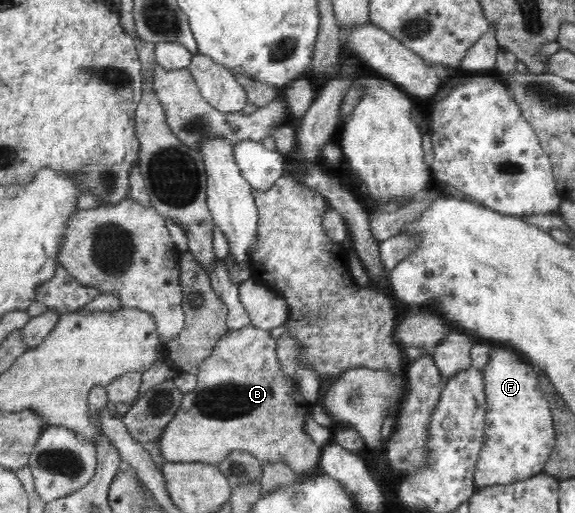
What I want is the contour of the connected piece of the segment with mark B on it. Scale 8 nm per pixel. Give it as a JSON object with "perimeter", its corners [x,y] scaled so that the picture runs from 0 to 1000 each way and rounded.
{"perimeter":[[[430,634],[412,643],[397,643],[391,653],[384,655],[384,661],[374,671],[367,692],[357,698],[344,715],[344,725],[341,727],[341,756],[320,768],[315,780],[315,793],[308,797],[304,813],[294,821],[290,836],[283,838],[280,852],[277,852],[277,858],[280,858],[277,860],[277,869],[280,869],[280,885],[283,885],[282,893],[287,901],[350,901],[377,906],[381,901],[388,899],[402,879],[426,879],[428,883],[437,883],[443,893],[454,899],[454,903],[492,897],[492,901],[503,904],[506,916],[522,930],[557,920],[557,891],[562,875],[558,869],[548,865],[548,862],[537,854],[536,844],[530,842],[530,830],[536,828],[537,807],[544,805],[544,786],[523,770],[523,764],[517,758],[517,750],[511,750],[510,743],[504,743],[503,735],[497,735],[496,721],[489,719],[489,712],[483,712],[482,676],[483,663],[478,663],[471,655],[468,643],[437,634]]]}

